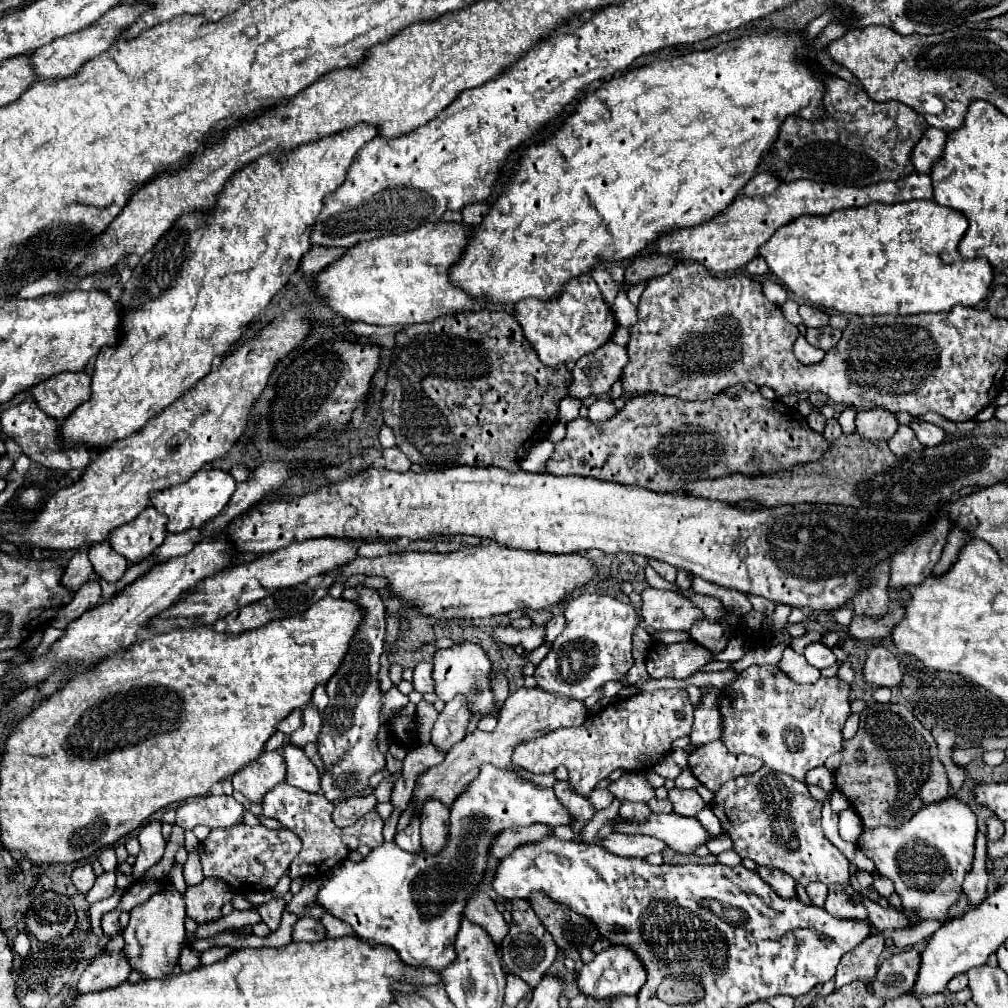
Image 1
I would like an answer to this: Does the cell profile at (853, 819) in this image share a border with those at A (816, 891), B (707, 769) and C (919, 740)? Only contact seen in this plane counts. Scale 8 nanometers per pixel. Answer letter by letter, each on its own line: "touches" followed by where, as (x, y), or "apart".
A: apart
B: apart
C: touches (858, 815)

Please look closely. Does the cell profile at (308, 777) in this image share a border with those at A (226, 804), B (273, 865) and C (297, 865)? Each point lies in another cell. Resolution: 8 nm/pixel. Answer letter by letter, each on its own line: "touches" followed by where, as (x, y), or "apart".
A: apart
B: apart
C: touches (301, 788)

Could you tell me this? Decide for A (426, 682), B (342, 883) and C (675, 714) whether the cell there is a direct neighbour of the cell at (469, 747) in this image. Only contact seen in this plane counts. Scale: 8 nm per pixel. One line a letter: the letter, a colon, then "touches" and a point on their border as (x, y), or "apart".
A: apart
B: touches (476, 777)
C: touches (544, 734)

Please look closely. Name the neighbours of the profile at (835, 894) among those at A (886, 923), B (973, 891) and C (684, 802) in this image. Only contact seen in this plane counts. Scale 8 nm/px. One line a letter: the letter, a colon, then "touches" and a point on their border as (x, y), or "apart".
A: touches (866, 907)
B: apart
C: apart

